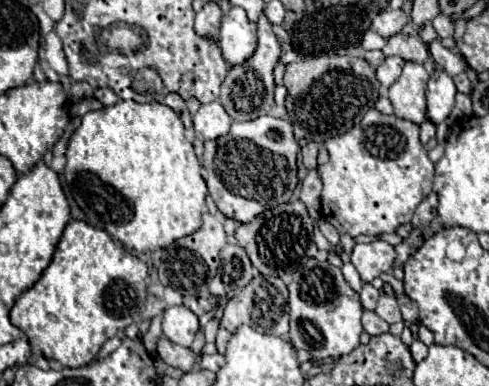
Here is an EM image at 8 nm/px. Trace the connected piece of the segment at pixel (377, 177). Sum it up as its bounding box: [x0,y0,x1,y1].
[318,110,434,234]

